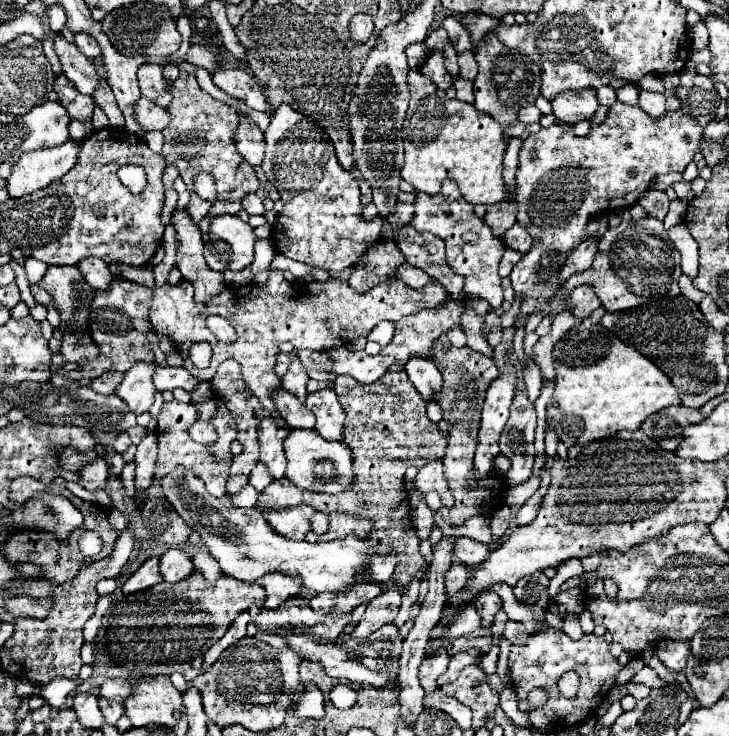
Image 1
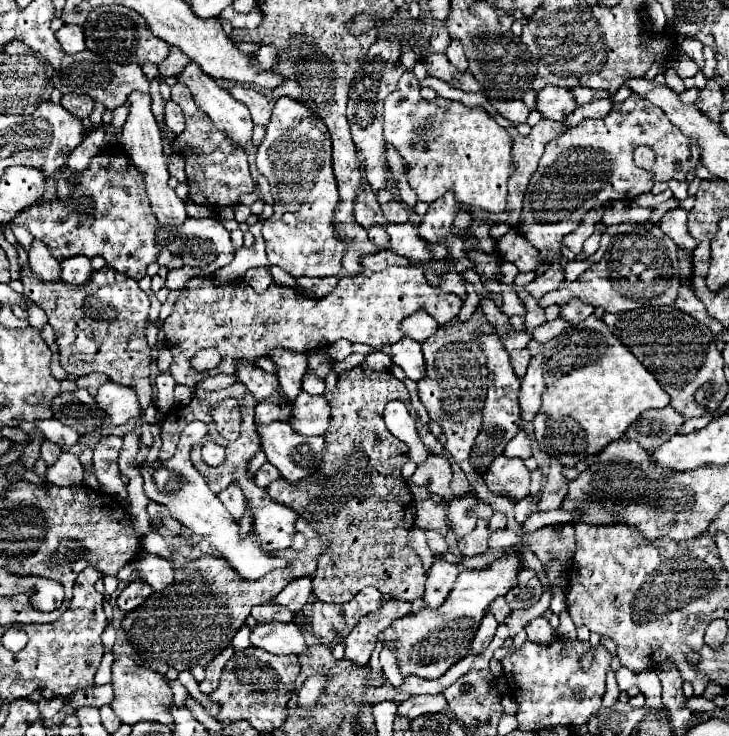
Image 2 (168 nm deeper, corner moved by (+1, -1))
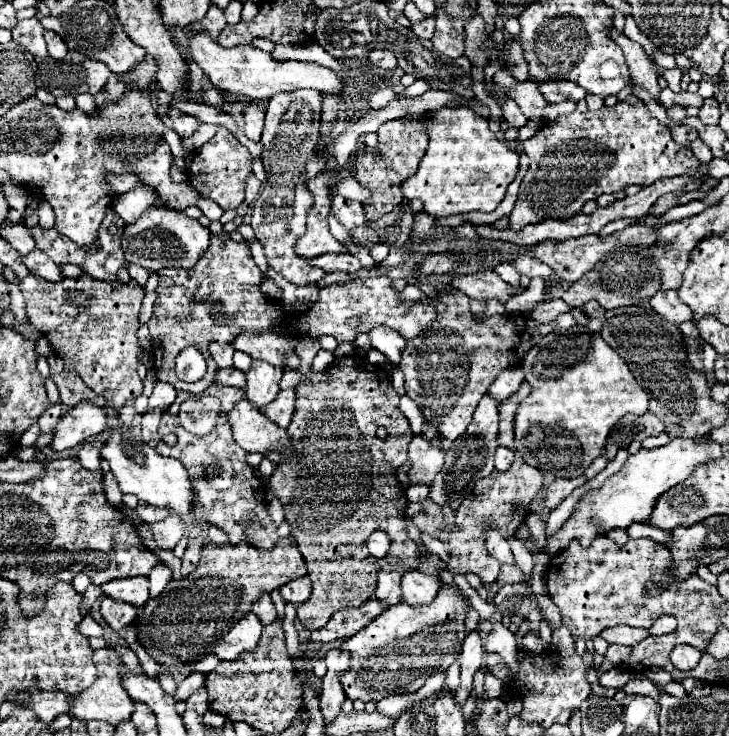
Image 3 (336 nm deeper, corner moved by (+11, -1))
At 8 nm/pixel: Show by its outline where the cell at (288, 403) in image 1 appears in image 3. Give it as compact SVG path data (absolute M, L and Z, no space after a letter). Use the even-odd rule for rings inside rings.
M212 343L208 345L208 351L212 355L212 359L216 361L218 369L226 369L226 367L232 367L232 351L234 347L232 345L224 345L224 343Z

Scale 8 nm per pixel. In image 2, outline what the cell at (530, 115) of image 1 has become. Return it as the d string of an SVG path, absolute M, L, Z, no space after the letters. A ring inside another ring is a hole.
M492 101L494 105L496 105L496 109L498 109L498 113L502 115L502 117L506 117L506 119L510 119L510 121L514 121L514 123L526 123L526 119L528 119L528 107L524 105L524 101L504 101L504 103L500 103L500 101Z

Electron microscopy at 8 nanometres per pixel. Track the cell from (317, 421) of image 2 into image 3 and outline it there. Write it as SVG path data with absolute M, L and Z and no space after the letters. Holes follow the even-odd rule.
M286 389L286 391L280 391L276 401L272 401L272 405L264 405L260 407L260 411L274 423L278 423L280 427L288 427L290 425L290 419L292 419L292 413L294 413L294 399L296 399L296 393L294 389Z

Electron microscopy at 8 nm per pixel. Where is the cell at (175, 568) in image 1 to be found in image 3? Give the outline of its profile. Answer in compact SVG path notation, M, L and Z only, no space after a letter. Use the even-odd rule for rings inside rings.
M128 577L128 579L108 581L102 585L102 593L116 601L130 603L134 607L144 607L146 601L150 599L146 577Z

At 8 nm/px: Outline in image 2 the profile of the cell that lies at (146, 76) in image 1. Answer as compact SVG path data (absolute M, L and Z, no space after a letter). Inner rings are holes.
M88 49L82 51L82 53L76 53L76 55L66 55L62 59L62 69L54 73L52 83L54 83L54 87L60 93L82 93L82 95L88 95L94 101L102 103L110 111L114 111L116 107L124 105L128 93L132 93L132 91L148 93L148 89L150 89L148 77L142 73L140 65L134 65L134 63L130 63L130 65L106 63L104 59L94 57L94 53L88 51Z

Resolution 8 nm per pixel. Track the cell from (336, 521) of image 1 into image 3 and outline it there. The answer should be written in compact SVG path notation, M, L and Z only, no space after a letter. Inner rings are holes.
M291 535L280 538L270 551L258 551L244 543L208 547L190 577L172 579L158 599L150 599L146 607L140 609L140 621L136 623L138 639L148 655L162 665L194 665L252 609L252 603L262 593L270 593L304 575L306 563Z

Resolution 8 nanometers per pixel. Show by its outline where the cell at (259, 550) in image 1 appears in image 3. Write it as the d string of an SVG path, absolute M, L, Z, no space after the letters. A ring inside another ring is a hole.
M122 423L112 427L110 437L106 439L104 449L100 451L100 457L110 463L110 469L114 473L122 493L132 493L140 501L146 501L148 505L164 507L178 515L190 513L194 491L192 491L192 483L190 483L190 477L188 477L184 465L176 459L156 455L156 451L152 447L148 447L146 443L134 443L134 437L130 437L130 433L126 433L126 431L130 431L130 429Z

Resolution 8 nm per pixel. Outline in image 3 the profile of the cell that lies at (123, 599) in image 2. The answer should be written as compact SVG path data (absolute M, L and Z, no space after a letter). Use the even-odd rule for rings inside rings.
M104 597L100 603L100 615L104 617L104 621L114 629L120 631L122 627L130 625L136 619L138 609L134 605L122 603L122 601L114 601L110 597Z

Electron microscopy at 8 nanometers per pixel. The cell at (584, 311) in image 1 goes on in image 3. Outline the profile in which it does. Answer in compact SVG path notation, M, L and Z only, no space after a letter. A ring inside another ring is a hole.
M552 299L552 301L542 301L542 303L538 303L538 305L532 309L530 317L532 317L534 321L538 321L538 323L550 323L550 321L554 321L558 315L568 313L570 309L572 309L572 307L566 305L562 299Z

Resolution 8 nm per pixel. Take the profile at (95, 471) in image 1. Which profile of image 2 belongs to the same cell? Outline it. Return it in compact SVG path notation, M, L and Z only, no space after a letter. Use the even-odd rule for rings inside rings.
M62 451L58 461L48 469L46 479L54 485L78 487L78 485L84 485L84 471L86 469L76 455L72 455L68 451Z

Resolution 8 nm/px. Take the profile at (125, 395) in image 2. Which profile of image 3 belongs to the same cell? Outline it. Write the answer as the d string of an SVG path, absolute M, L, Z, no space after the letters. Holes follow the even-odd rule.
M82 401L60 419L48 447L54 453L60 453L64 449L80 445L82 441L98 435L104 429L108 429L108 415L102 411L102 407Z

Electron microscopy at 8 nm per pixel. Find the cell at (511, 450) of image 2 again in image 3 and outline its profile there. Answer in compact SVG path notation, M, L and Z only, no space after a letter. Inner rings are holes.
M498 447L496 449L496 455L494 455L494 467L498 471L508 471L510 465L514 461L514 451L508 449L508 447Z

